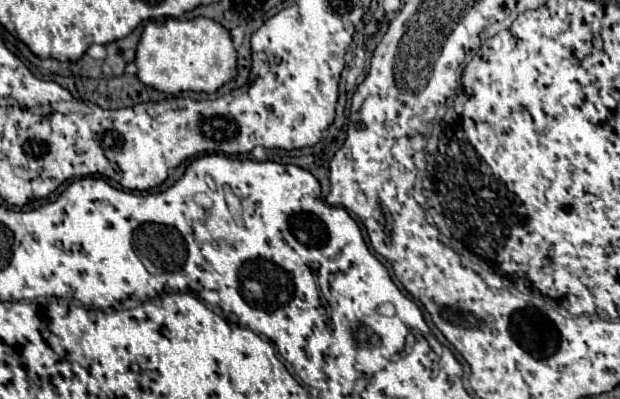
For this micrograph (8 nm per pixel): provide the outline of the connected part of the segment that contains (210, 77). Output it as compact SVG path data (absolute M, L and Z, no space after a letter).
M208 17L150 21L136 49L138 79L158 91L176 95L182 91L214 93L224 83L232 81L238 71L236 49L230 31Z

